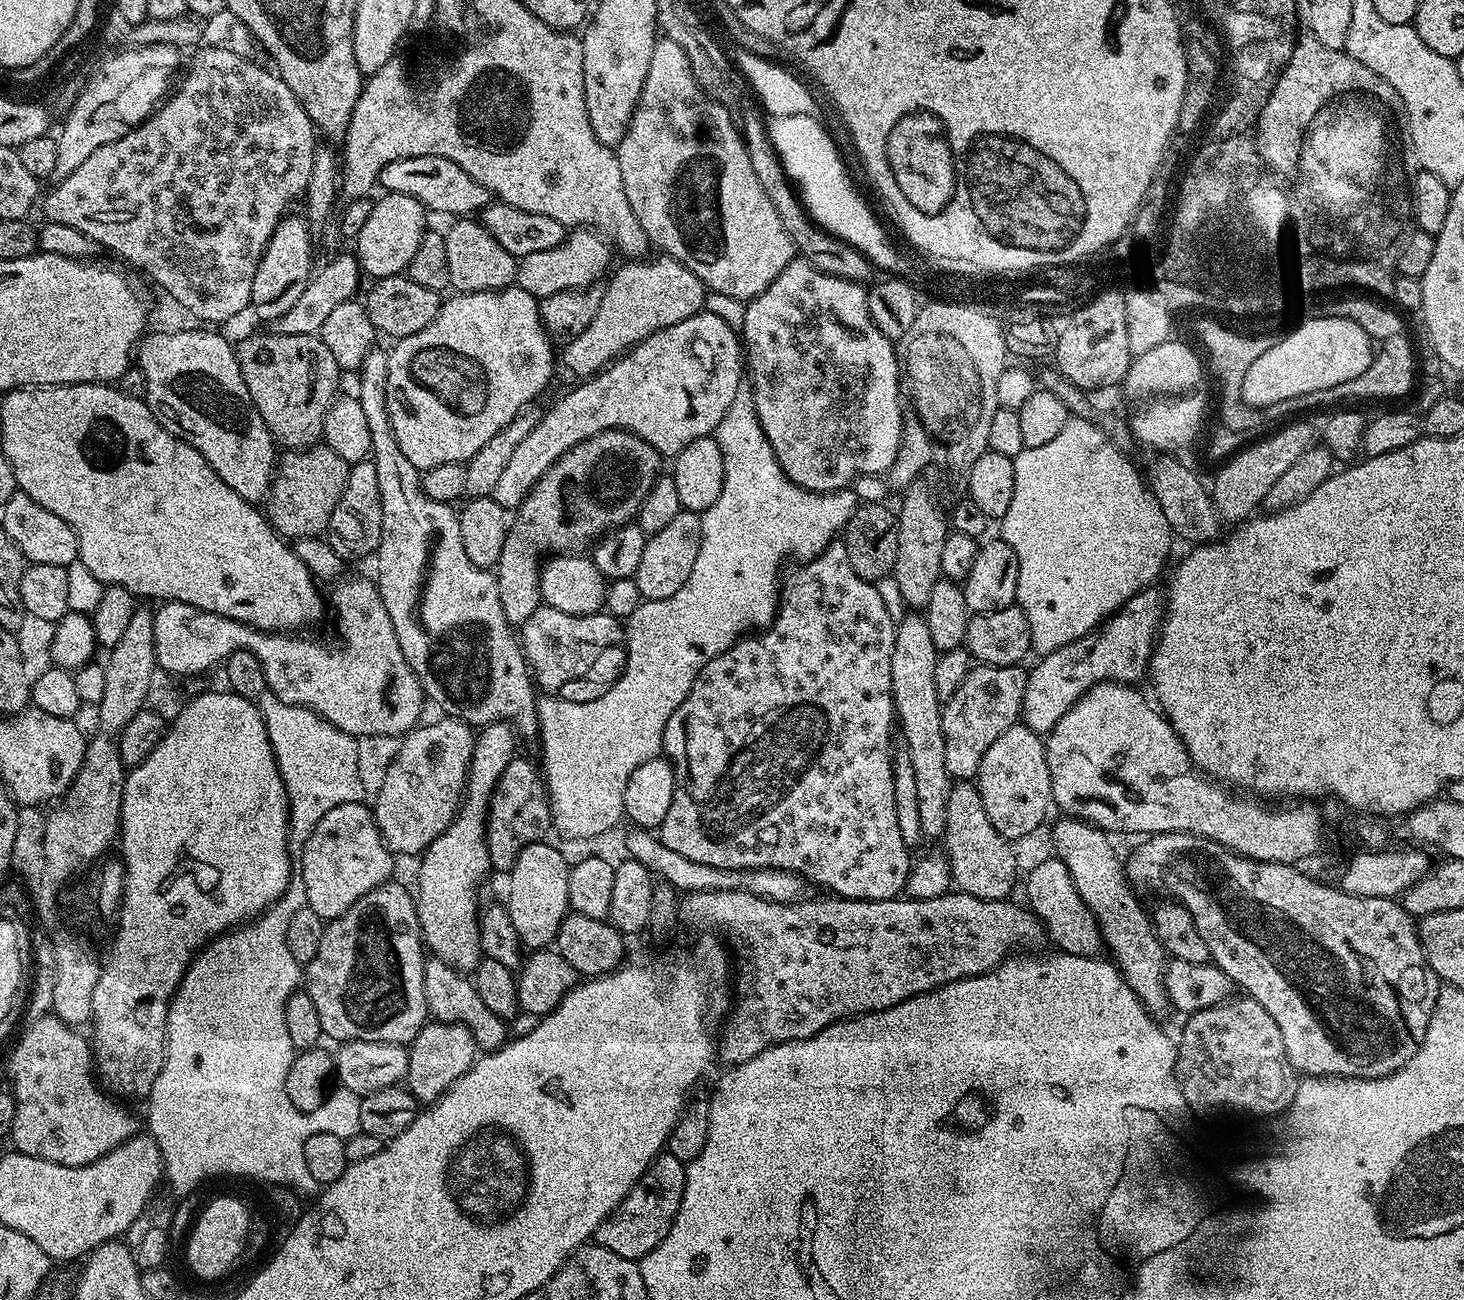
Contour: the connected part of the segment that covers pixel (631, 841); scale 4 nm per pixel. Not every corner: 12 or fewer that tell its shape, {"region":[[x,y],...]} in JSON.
{"region":[[648,830],[624,840],[631,859],[681,894],[749,892],[793,904],[806,882],[777,868],[690,862]]}

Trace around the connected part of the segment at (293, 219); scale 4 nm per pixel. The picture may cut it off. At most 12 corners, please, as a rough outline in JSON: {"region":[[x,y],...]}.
{"region":[[285,215],[254,270],[251,311],[276,320],[314,275],[303,215]]}

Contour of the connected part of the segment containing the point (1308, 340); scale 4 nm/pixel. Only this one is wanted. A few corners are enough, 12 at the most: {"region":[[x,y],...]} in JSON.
{"region":[[1316,316],[1265,347],[1242,398],[1269,410],[1357,379],[1371,336]]}

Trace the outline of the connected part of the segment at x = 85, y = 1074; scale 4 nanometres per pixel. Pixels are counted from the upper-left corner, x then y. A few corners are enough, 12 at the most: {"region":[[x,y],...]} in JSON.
{"region":[[55,1014],[11,1045],[15,1151],[86,1166],[137,1135]]}

